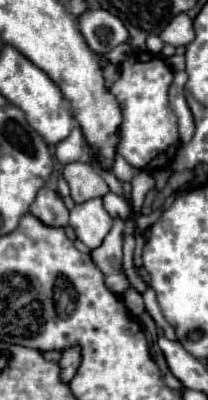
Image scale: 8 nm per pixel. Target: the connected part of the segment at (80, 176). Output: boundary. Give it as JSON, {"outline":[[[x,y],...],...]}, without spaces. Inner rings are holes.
{"outline":[[[84,161],[66,165],[64,179],[68,181],[70,191],[72,191],[72,199],[76,203],[84,203],[84,201],[94,199],[94,197],[104,197],[110,191],[110,187],[98,175],[98,171]]]}

